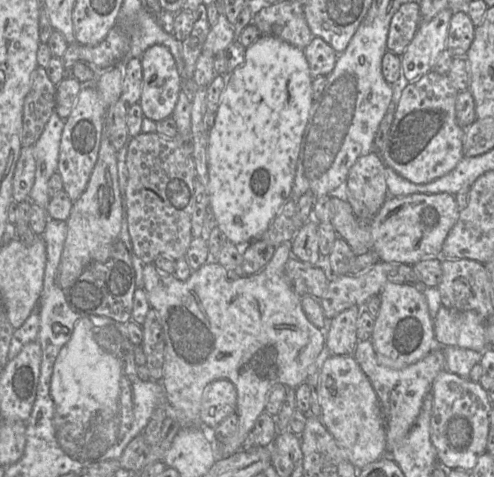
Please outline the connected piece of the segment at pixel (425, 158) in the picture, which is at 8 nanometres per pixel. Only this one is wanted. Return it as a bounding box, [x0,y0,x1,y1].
[381,70,465,184]

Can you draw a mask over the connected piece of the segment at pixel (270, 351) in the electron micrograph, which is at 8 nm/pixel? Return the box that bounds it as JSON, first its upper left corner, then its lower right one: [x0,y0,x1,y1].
[143,242,327,456]

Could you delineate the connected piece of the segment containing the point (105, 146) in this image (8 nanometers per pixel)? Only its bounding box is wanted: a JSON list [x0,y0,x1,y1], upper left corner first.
[57,130,122,288]

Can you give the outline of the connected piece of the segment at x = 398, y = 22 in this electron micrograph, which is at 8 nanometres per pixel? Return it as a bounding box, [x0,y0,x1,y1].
[387,1,421,56]

